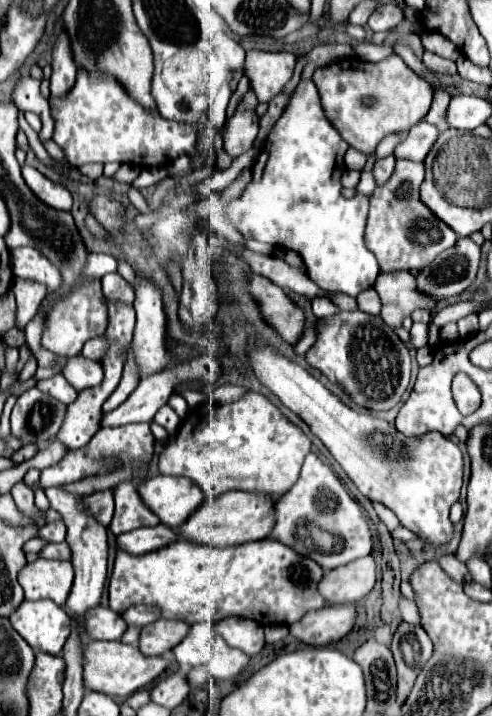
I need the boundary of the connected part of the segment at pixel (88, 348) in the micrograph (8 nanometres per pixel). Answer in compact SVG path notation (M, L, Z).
M101 335L101 337L95 337L95 339L91 339L91 341L85 343L85 347L83 347L83 355L85 355L87 359L101 361L103 355L105 355L105 349L107 349L107 347L109 347L109 341Z

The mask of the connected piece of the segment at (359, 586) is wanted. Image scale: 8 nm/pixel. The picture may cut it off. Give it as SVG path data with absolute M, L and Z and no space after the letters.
M371 555L323 573L317 589L327 603L357 603L375 585L375 561Z

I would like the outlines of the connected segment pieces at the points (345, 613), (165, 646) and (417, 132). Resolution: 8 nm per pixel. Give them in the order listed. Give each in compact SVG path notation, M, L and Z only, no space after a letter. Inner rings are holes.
M327 605L307 613L289 627L291 635L305 645L325 647L341 641L355 625L355 605Z
M159 619L155 623L149 623L141 627L139 651L143 655L165 655L173 649L173 645L183 641L187 629L187 623L175 619Z
M421 121L411 127L407 137L397 145L395 157L397 159L409 159L409 161L423 161L433 147L437 139L437 127Z

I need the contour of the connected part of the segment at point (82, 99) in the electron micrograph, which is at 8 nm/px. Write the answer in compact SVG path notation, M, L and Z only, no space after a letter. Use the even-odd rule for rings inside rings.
M79 69L69 93L49 97L51 117L55 121L53 141L63 149L73 167L85 163L133 163L165 165L181 155L191 155L199 147L201 125L163 119L139 105L119 81L99 71Z

